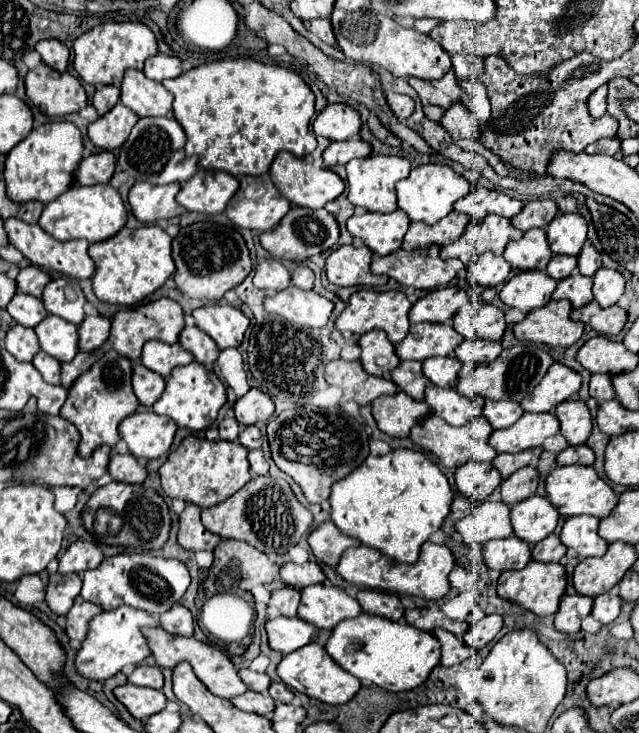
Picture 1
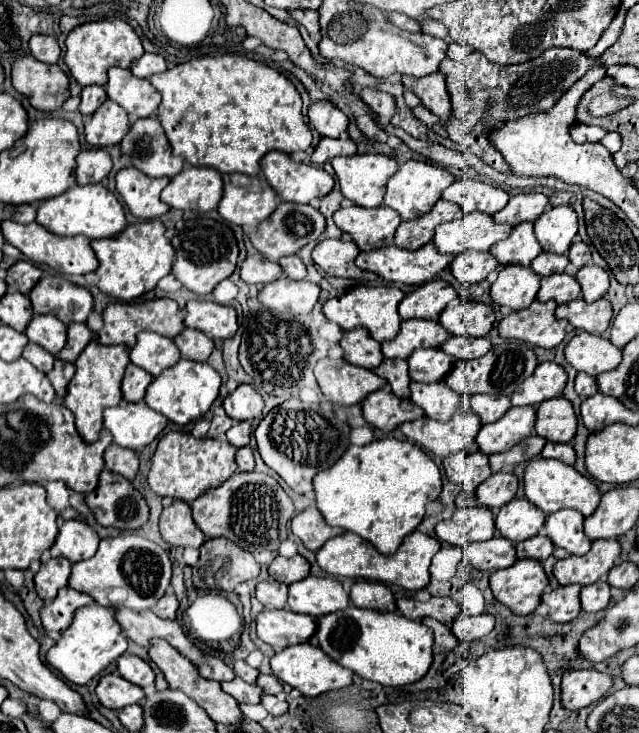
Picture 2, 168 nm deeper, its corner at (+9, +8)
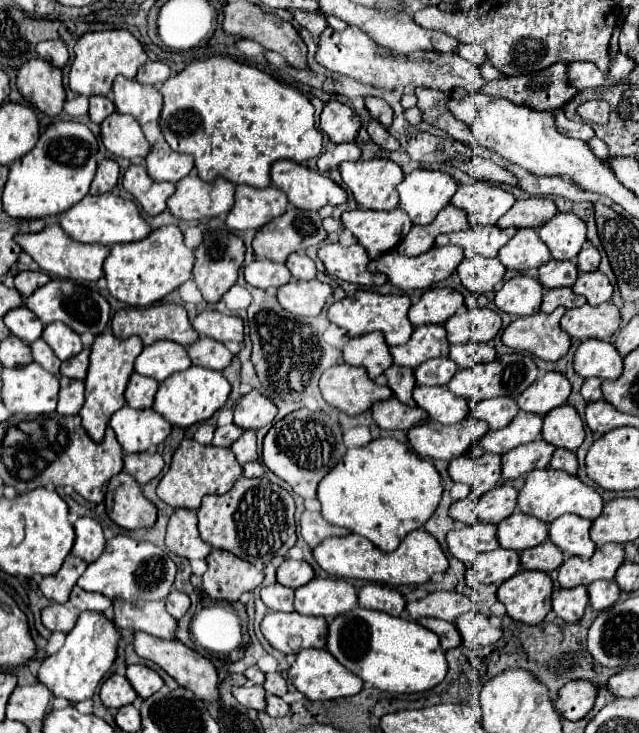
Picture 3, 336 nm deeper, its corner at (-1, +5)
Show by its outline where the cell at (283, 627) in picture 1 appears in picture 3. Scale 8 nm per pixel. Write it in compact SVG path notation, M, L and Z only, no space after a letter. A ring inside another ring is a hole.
M268 611L260 625L266 641L286 655L296 655L304 647L324 649L326 627L328 623L324 617L304 617L296 611Z

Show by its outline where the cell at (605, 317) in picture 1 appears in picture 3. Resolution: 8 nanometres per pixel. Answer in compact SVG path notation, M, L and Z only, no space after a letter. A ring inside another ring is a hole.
M602 303L598 307L582 305L568 309L562 317L562 329L580 341L596 337L608 341L620 327L620 311L612 303Z

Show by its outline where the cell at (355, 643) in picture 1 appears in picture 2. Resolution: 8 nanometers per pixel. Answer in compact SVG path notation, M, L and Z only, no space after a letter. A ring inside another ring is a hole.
M348 606L340 612L326 614L318 618L318 630L316 630L318 646L340 666L354 670L360 678L378 682L382 686L406 686L412 682L418 682L432 664L432 632L422 622L408 620L400 614L382 614L376 610L364 610L356 606Z

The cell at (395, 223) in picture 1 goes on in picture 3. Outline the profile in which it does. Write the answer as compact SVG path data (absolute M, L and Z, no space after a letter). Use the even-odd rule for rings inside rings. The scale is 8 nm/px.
M354 209L342 213L342 223L354 233L358 243L366 247L370 259L392 251L410 231L412 221L402 209L370 211Z

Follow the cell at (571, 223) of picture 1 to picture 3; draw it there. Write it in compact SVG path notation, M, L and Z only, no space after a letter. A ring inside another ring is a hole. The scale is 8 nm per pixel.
M556 213L538 229L538 235L554 259L574 261L586 241L586 223L574 213Z

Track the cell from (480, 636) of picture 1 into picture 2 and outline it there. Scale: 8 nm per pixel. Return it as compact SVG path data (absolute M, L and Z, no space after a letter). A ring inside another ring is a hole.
M458 614L452 622L452 634L460 642L472 642L478 638L484 638L494 628L494 616L492 614L480 614L480 616L464 616Z

